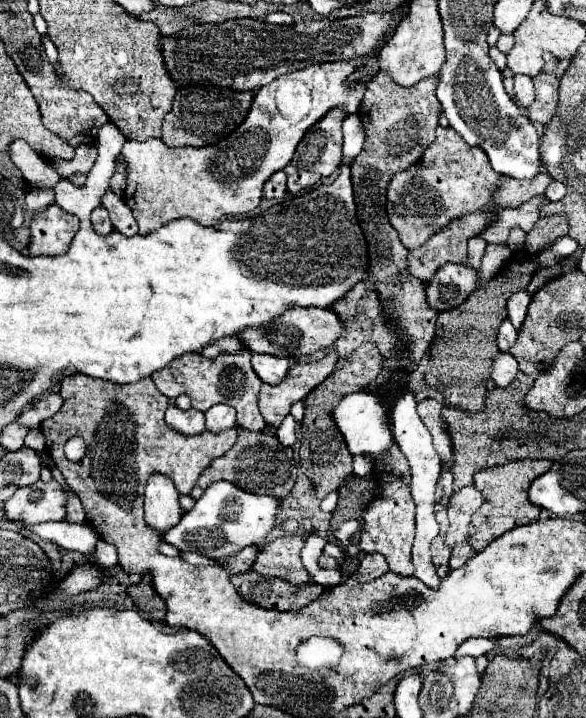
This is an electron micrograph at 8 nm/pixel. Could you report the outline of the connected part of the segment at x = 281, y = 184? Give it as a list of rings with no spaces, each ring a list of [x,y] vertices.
[[[283,170],[275,172],[263,186],[263,198],[283,198],[287,192],[285,180],[287,180],[287,176]]]

